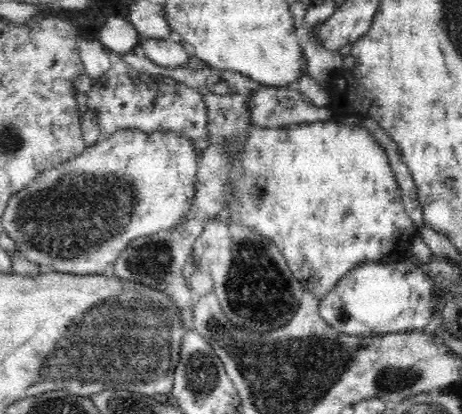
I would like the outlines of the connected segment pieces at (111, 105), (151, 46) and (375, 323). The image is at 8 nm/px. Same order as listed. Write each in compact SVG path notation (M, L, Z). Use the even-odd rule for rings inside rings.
M120 59L110 70L93 79L87 92L87 110L95 111L95 121L103 136L133 128L150 134L163 130L177 132L192 141L198 158L208 148L208 107L198 89L166 76L138 72Z
M147 39L142 42L144 56L163 67L180 68L190 56L182 43L168 39Z
M396 262L390 264L366 263L353 268L344 276L336 287L319 300L319 311L322 318L336 332L354 335L382 336L388 332L408 332L425 330L432 322L432 314L438 306L438 295L435 292L435 282L427 276L424 269L413 266L410 262Z

